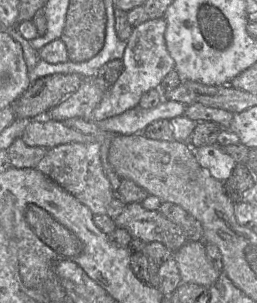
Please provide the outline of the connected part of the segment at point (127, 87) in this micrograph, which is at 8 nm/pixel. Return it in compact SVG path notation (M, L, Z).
M164 17L149 19L133 28L123 55L124 70L118 80L105 89L101 102L90 112L88 120L98 122L122 114L138 106L142 95L152 89L159 89L164 77L175 69L175 61L168 52Z

